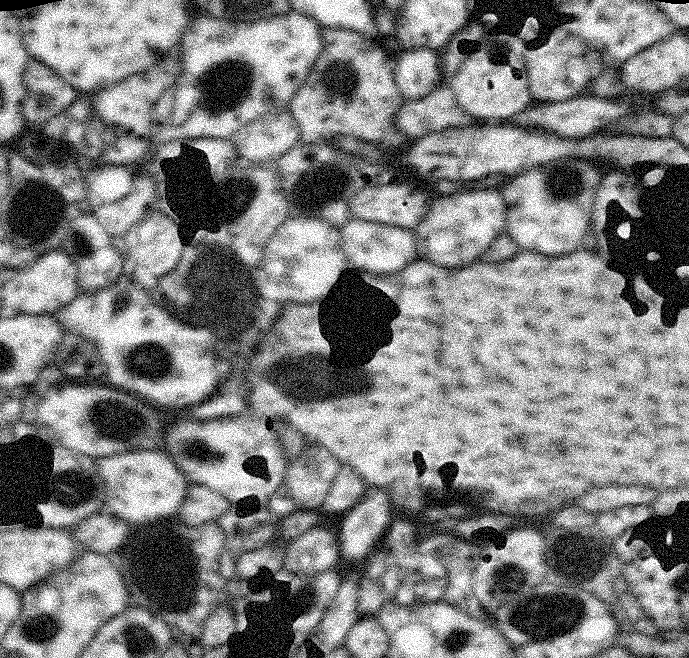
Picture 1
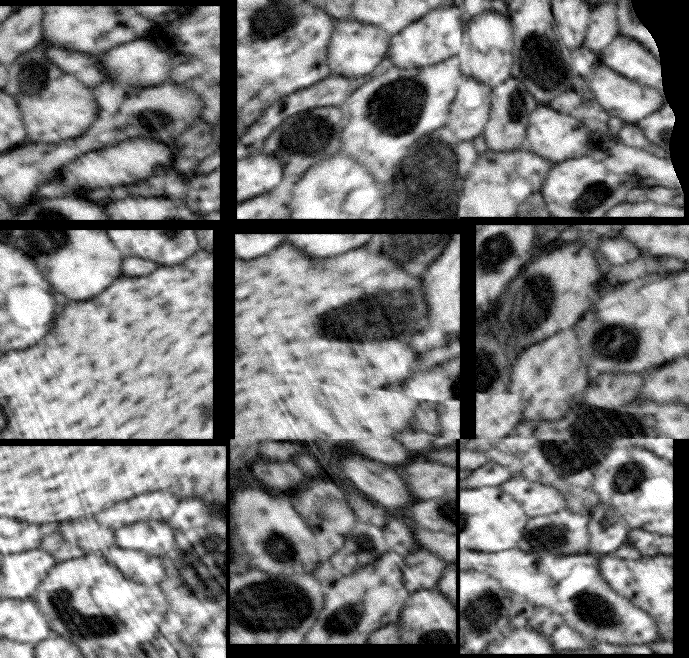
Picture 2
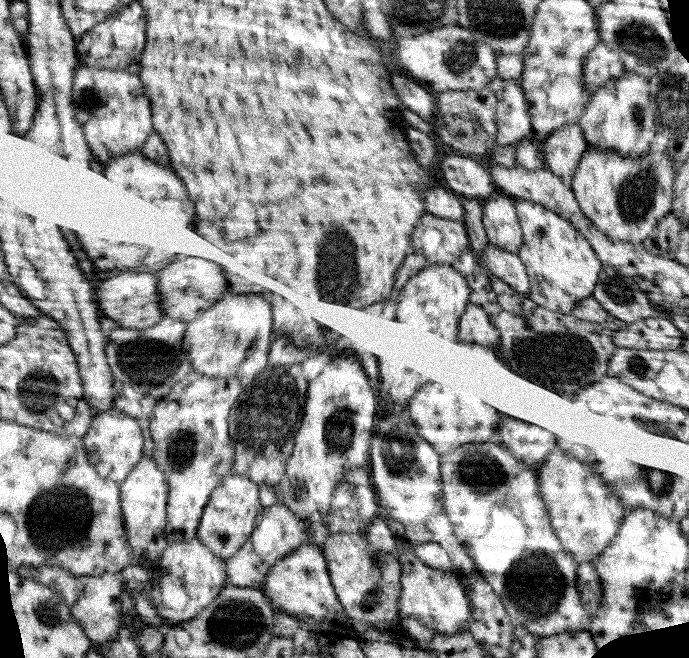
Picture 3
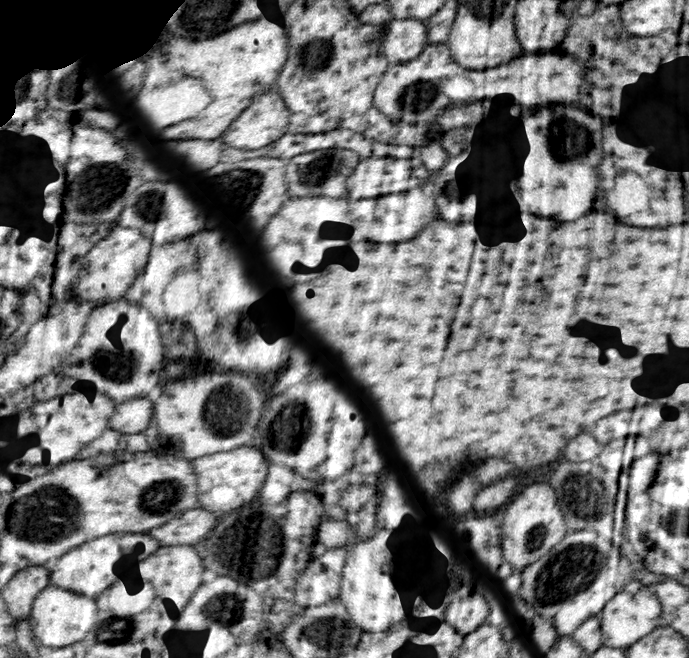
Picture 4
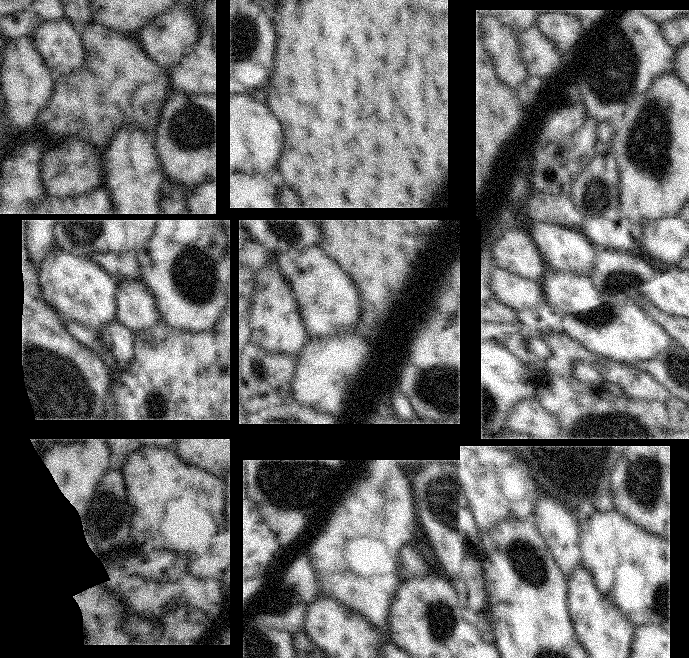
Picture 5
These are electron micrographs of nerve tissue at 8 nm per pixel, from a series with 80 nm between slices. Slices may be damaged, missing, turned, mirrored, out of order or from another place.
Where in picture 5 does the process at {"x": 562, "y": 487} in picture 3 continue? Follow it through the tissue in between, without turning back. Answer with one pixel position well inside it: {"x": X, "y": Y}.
{"x": 606, "y": 635}

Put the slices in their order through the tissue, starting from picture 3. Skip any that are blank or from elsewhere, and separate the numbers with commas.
3, 1, 2, 4, 5

